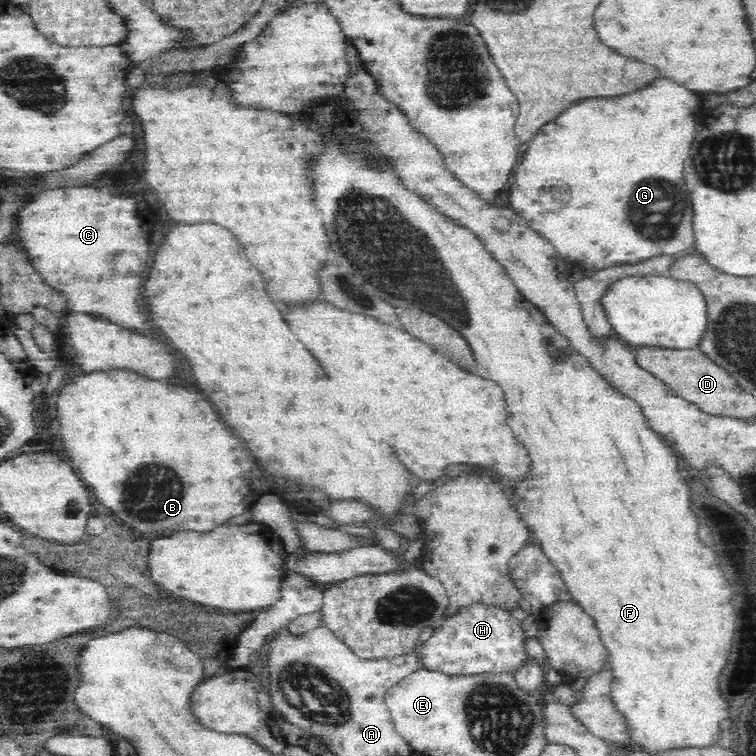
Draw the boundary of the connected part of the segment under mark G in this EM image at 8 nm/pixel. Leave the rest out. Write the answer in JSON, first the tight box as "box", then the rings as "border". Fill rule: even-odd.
{"box":[510,76,702,273],"border":[[[658,76],[642,90],[624,96],[586,98],[570,106],[556,122],[548,122],[540,128],[524,160],[516,168],[514,184],[510,188],[513,210],[556,248],[561,259],[577,264],[577,268],[583,271],[592,270],[595,273],[610,266],[636,264],[654,256],[678,256],[693,251],[692,204],[682,172],[684,160],[688,158],[696,136],[696,119],[702,108],[696,98],[698,96],[694,92]],[[560,178],[568,180],[576,192],[576,200],[566,200],[562,208],[558,202]],[[546,196],[550,200],[554,198],[552,206],[542,202]],[[596,218],[600,218],[600,226],[606,226],[606,232],[604,228],[592,228],[596,226]],[[572,220],[576,222],[574,228],[570,228]],[[596,234],[602,238],[606,234],[608,242],[592,242]]]}

